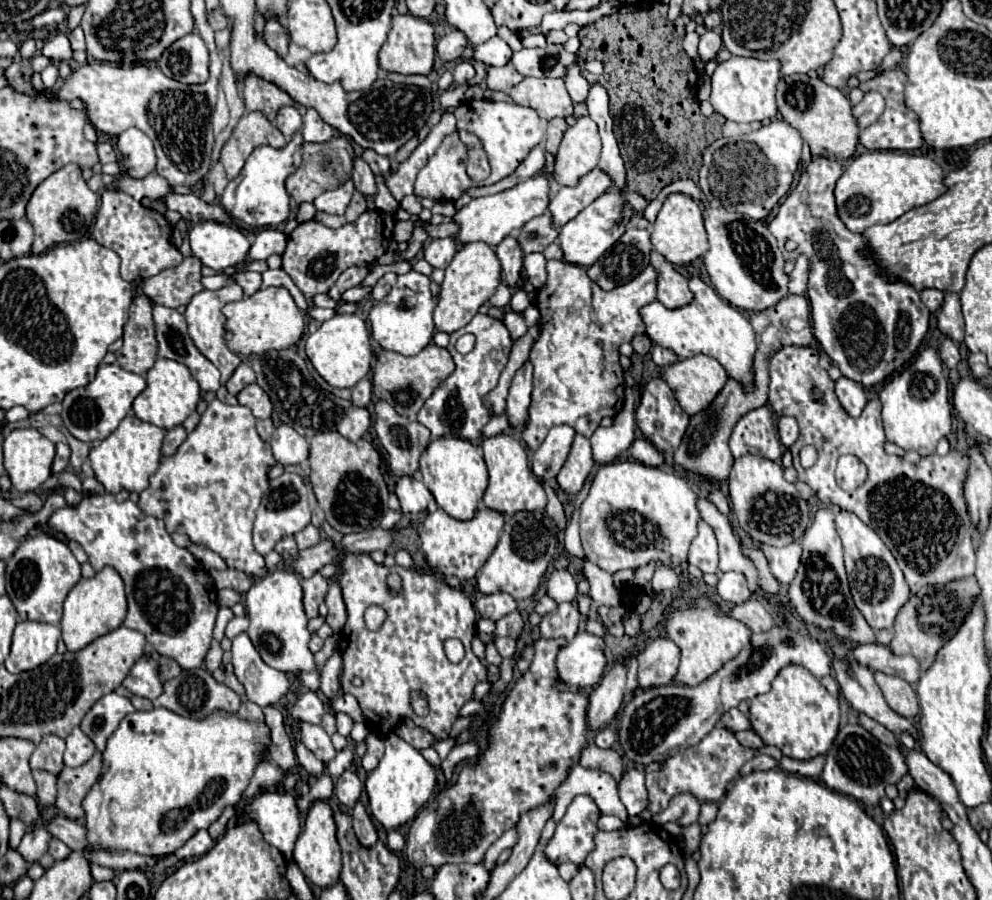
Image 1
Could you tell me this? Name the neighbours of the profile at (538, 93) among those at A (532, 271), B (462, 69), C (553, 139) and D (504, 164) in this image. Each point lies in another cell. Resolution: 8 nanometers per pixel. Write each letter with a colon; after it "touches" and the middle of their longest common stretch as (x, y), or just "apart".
A: apart
B: apart
C: touches (555, 117)
D: touches (531, 108)

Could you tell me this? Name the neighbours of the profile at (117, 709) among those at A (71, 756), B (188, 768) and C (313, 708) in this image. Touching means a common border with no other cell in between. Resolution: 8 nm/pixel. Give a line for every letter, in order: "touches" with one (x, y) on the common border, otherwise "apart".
A: touches (88, 737)
B: touches (116, 728)
C: apart

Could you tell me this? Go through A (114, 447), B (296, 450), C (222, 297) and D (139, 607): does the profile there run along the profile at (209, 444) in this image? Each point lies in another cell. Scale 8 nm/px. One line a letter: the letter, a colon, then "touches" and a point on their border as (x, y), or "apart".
A: touches (151, 475)
B: touches (271, 451)
C: touches (226, 402)
D: touches (154, 516)

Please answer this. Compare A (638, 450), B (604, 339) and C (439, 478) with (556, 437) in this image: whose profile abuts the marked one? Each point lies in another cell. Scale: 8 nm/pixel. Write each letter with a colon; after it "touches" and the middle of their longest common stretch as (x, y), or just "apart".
A: apart
B: touches (551, 428)
C: apart

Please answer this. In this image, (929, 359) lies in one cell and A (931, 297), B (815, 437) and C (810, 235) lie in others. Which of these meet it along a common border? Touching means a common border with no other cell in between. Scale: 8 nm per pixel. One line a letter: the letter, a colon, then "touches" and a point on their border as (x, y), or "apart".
A: apart
B: touches (882, 418)
C: touches (900, 368)

